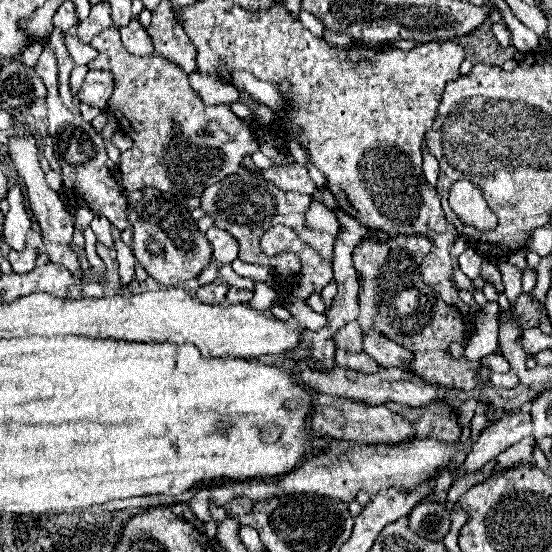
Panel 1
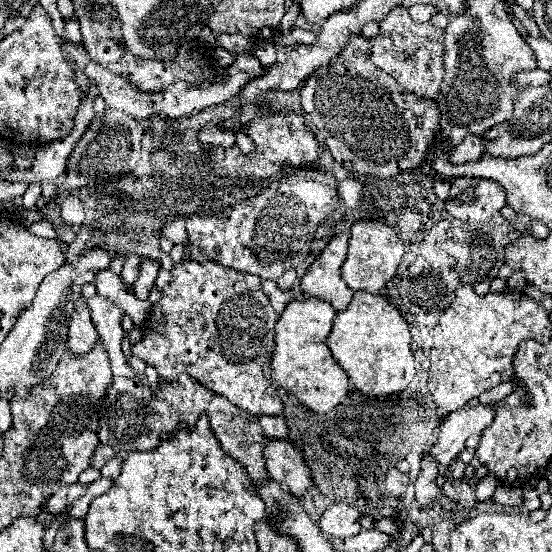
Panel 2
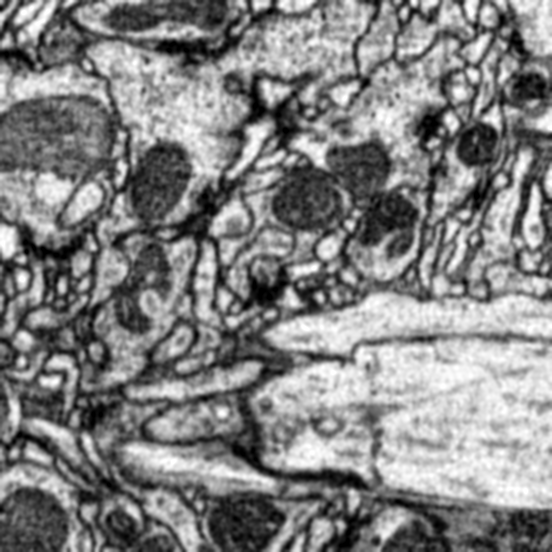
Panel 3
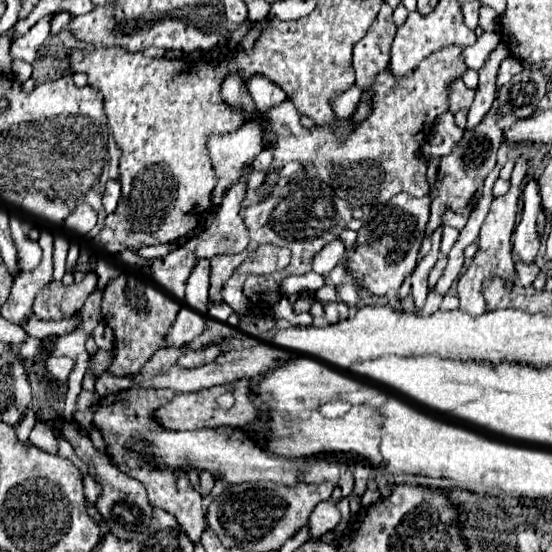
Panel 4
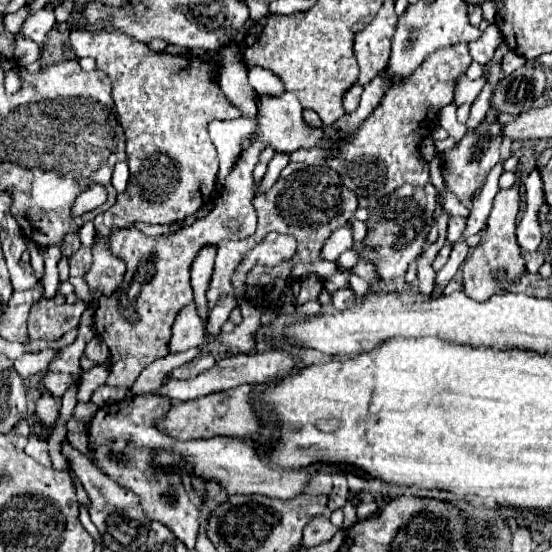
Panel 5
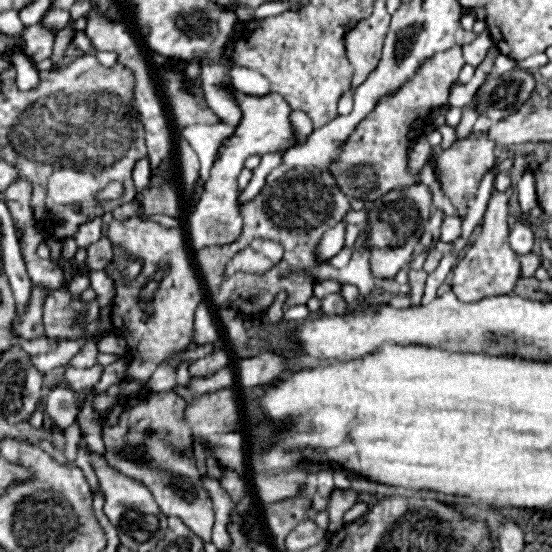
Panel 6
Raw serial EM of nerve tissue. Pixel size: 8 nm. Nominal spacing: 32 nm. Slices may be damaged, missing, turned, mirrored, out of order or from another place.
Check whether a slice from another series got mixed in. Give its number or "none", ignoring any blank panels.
2

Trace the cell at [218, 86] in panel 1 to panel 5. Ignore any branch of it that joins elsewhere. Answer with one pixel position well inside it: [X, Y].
[353, 97]

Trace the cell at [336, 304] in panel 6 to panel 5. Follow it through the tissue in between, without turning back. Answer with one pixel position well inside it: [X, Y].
[344, 299]

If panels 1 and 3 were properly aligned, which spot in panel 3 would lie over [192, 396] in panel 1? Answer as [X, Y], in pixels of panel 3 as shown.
[359, 396]

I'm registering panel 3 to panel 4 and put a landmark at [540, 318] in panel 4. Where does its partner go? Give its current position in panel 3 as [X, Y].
[547, 302]

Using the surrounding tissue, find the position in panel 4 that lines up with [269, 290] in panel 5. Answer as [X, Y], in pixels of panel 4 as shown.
[264, 302]

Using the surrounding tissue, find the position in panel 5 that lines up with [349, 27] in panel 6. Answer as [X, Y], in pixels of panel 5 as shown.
[355, 25]

